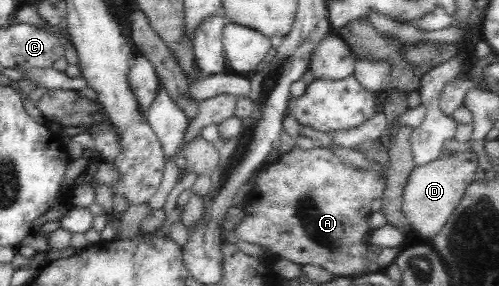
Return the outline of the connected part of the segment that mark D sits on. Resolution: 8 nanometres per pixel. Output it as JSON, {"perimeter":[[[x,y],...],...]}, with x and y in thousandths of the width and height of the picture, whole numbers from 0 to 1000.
{"perimeter":[[[948,528],[912,531],[894,559],[878,552],[858,573],[832,580],[814,640],[804,720],[828,811],[856,836],[874,825],[906,755],[942,640],[950,636],[958,584],[958,549]]]}

